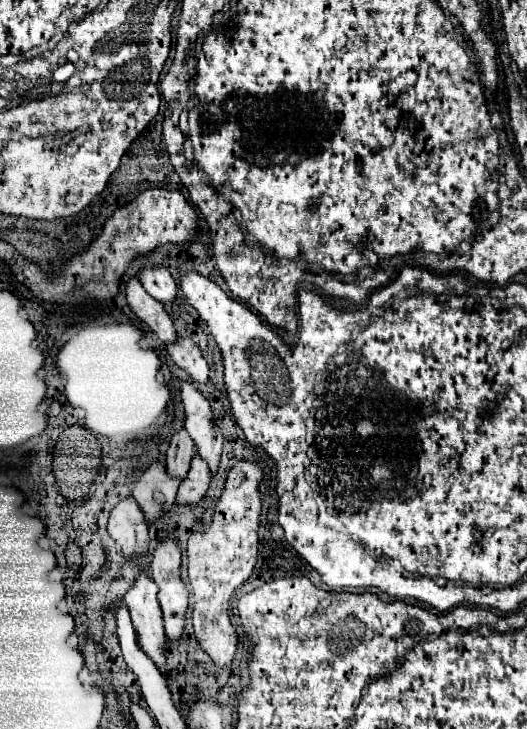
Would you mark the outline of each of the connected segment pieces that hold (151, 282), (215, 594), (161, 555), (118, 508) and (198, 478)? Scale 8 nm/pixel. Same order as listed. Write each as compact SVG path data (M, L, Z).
M143 267L139 271L139 281L145 287L145 291L155 297L161 303L167 303L171 299L175 299L177 295L177 285L175 279L171 277L171 273L165 267Z
M239 459L227 471L225 489L219 501L215 503L211 523L203 531L193 533L187 543L189 587L195 601L191 613L195 639L219 669L231 669L239 643L239 635L229 621L227 601L231 599L235 589L251 577L257 565L261 483L263 483L263 469L257 463Z
M167 529L167 539L157 541L151 561L153 579L159 585L159 605L163 611L165 633L169 639L179 639L185 627L185 611L187 611L187 589L179 579L181 567L181 549L173 539L173 529Z
M127 497L113 507L109 517L109 535L127 557L149 549L149 525L133 497Z
M193 455L191 461L191 469L187 473L187 477L181 481L179 491L177 491L177 503L197 503L201 501L201 497L207 493L209 489L209 481L211 481L211 473L207 463L201 459L201 455Z

